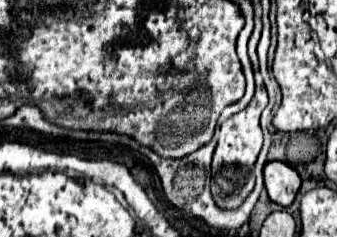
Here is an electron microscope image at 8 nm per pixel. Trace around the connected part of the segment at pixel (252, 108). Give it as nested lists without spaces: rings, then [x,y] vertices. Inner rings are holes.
[[[255,73],[255,97],[251,101],[251,105],[247,105],[247,109],[243,109],[241,113],[229,117],[223,125],[221,125],[221,133],[219,133],[219,143],[215,147],[213,153],[213,179],[211,179],[211,195],[217,207],[221,209],[237,209],[253,191],[255,185],[255,175],[253,175],[253,165],[257,161],[257,155],[261,151],[263,145],[263,133],[259,127],[259,115],[267,105],[267,91],[261,79],[261,73]]]

